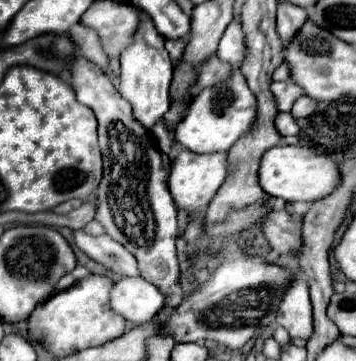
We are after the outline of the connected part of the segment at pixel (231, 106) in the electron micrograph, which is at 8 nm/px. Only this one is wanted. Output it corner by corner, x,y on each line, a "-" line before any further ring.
239,68
233,70
233,76
217,84
215,88
203,90
189,106
187,116
177,124
173,130
175,142
195,154
213,154
213,152
227,152
247,128
251,128
251,122
255,122
255,96
251,96
251,90
247,88
245,76

